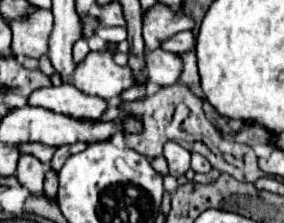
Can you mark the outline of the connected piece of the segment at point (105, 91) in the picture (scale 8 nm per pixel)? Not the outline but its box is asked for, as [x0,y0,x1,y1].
[73,43,135,101]

